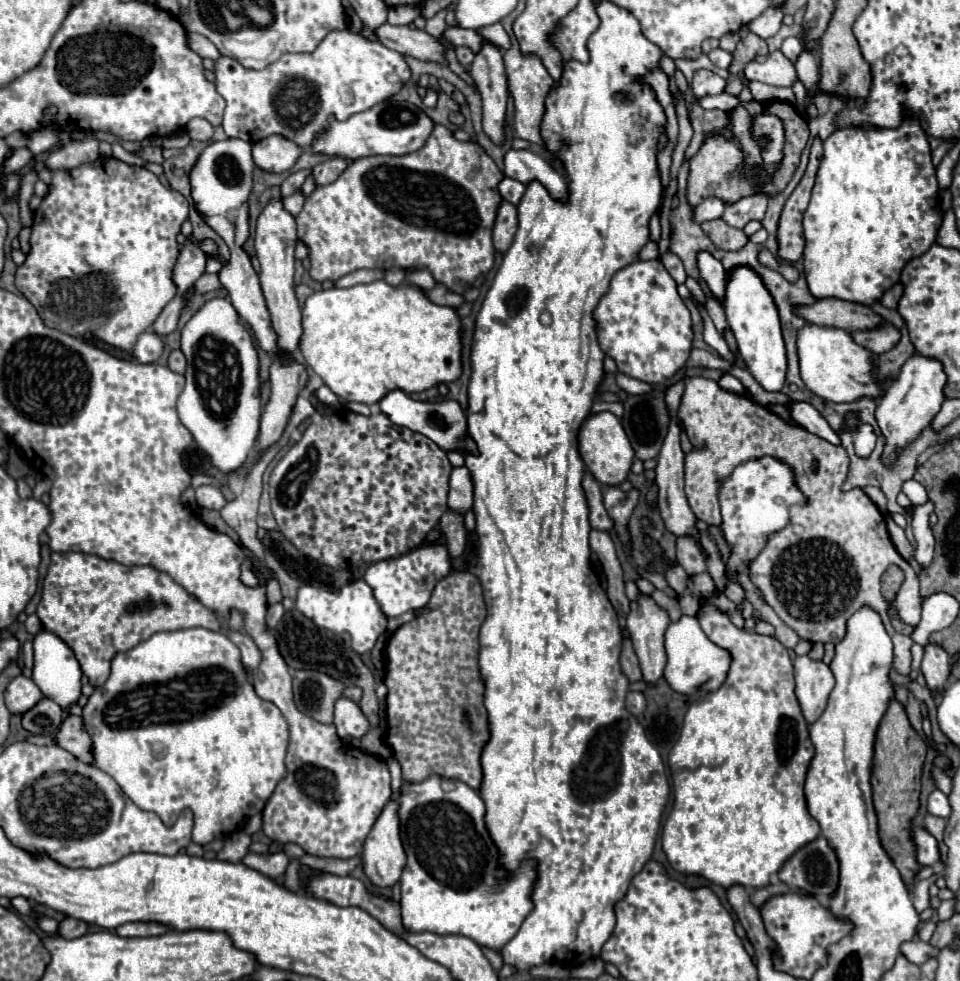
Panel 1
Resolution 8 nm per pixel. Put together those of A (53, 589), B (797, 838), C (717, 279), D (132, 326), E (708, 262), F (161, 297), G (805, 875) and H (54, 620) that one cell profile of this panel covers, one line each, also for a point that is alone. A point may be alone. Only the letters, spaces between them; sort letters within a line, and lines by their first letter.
A H
B
C E
D F
G

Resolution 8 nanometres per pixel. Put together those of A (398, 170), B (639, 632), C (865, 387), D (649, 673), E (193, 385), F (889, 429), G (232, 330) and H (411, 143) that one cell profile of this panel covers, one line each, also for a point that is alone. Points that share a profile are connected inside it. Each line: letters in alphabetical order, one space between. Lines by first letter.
A
B D
C
E G
F
H

